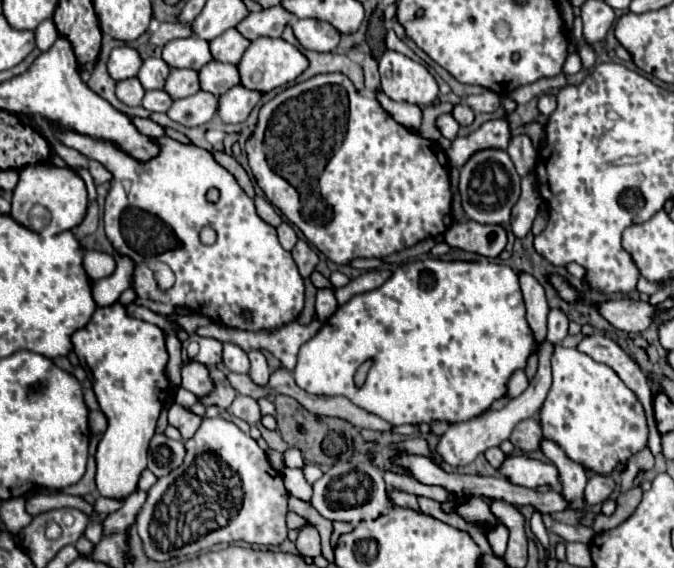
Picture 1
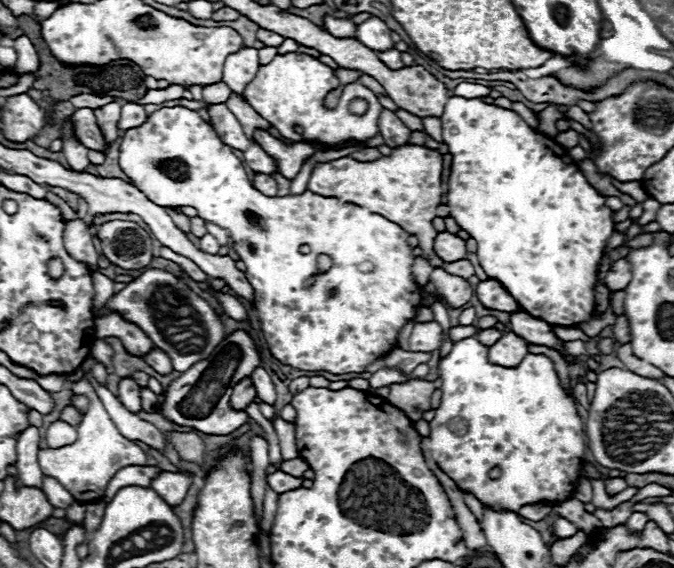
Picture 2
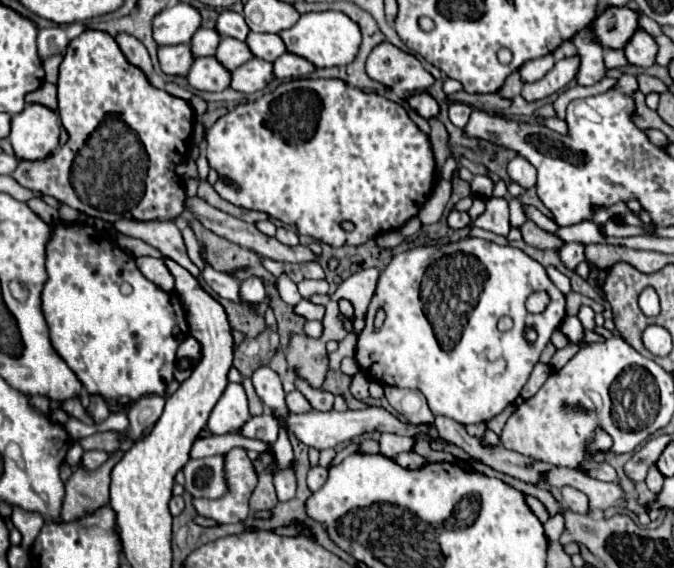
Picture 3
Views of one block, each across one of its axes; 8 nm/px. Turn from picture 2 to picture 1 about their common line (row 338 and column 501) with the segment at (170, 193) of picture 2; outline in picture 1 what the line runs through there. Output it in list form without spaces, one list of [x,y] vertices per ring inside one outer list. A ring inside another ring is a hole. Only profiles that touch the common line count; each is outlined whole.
[[[422,258],[422,260],[412,260],[412,262],[402,264],[384,286],[380,286],[376,290],[370,290],[370,292],[364,292],[364,294],[358,294],[350,302],[340,306],[324,322],[322,330],[314,338],[310,338],[310,342],[306,342],[302,346],[302,350],[298,354],[298,364],[294,368],[294,380],[302,390],[306,390],[310,394],[318,394],[318,396],[344,394],[354,404],[362,406],[364,410],[370,410],[372,414],[388,420],[394,426],[422,424],[422,422],[432,424],[436,420],[446,420],[450,424],[458,424],[458,422],[466,422],[466,420],[486,412],[494,400],[498,400],[506,394],[508,378],[512,376],[514,370],[520,370],[520,368],[526,366],[526,358],[530,356],[530,350],[534,350],[534,338],[530,338],[530,326],[526,322],[526,310],[524,310],[522,290],[520,290],[520,284],[518,284],[518,274],[512,268],[490,262],[486,258],[482,258],[480,262],[444,262],[444,260],[438,260],[438,258]],[[366,360],[372,360],[372,366],[368,370],[368,378],[366,378],[362,388],[356,388],[354,372]]]

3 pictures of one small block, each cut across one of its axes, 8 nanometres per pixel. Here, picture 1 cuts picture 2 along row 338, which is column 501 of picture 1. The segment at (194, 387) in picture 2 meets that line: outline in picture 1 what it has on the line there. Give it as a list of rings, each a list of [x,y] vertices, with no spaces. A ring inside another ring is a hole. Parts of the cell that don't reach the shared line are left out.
[[[466,220],[452,224],[452,228],[444,234],[444,240],[454,248],[476,252],[486,258],[496,258],[506,248],[508,234],[504,224],[480,224]]]

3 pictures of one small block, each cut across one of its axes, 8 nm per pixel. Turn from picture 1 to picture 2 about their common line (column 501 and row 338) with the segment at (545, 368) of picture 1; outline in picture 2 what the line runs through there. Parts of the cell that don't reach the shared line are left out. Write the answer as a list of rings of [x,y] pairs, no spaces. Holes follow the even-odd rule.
[[[416,322],[410,336],[410,352],[434,352],[442,346],[442,326],[438,322]]]

